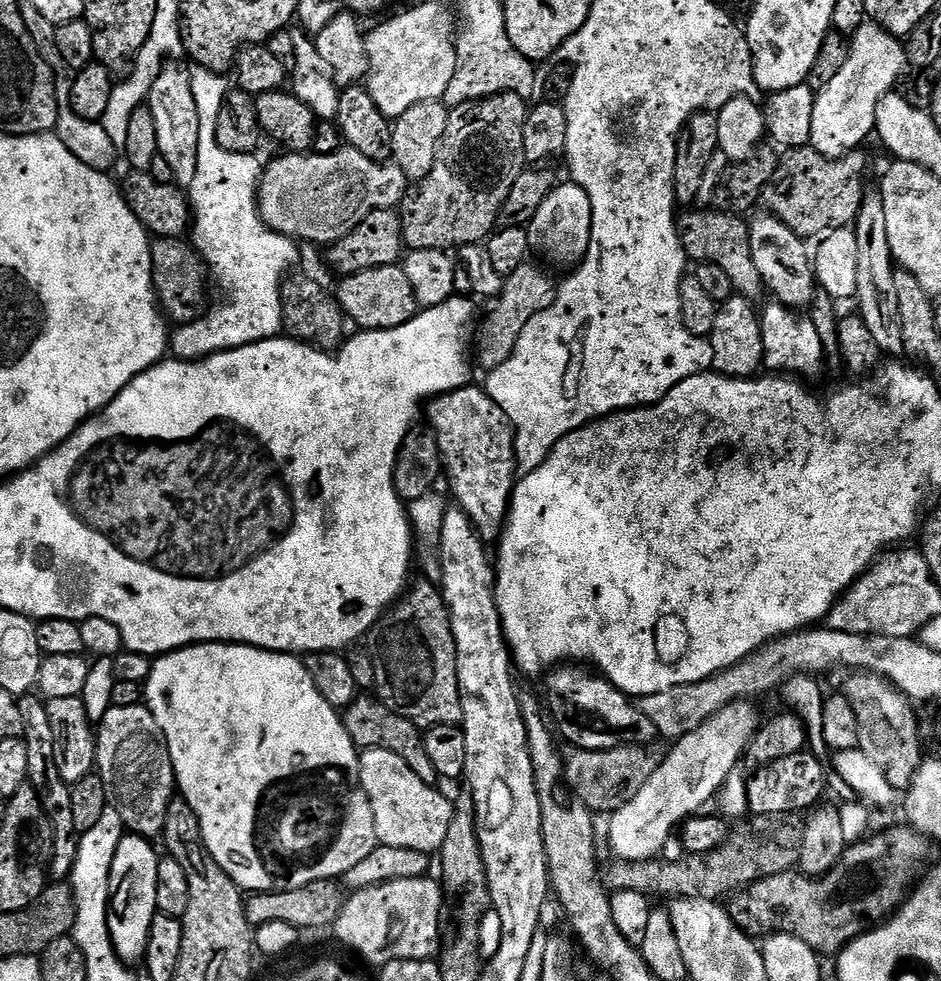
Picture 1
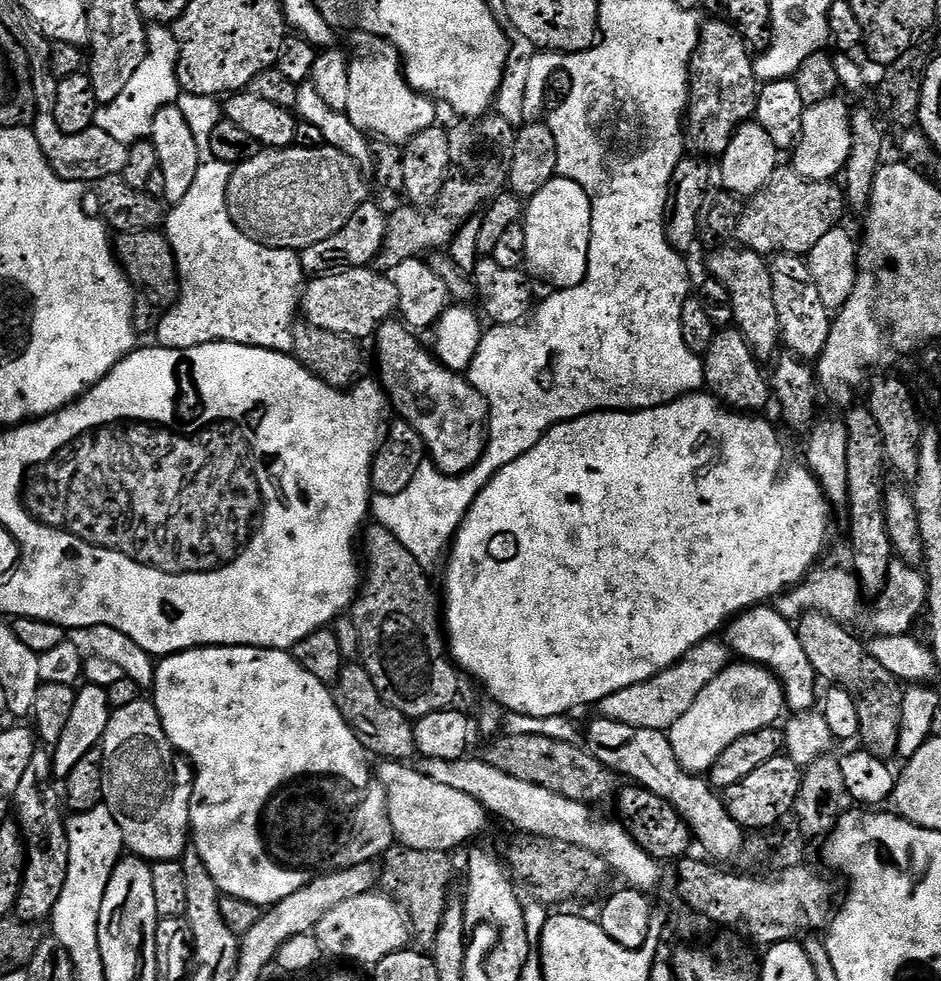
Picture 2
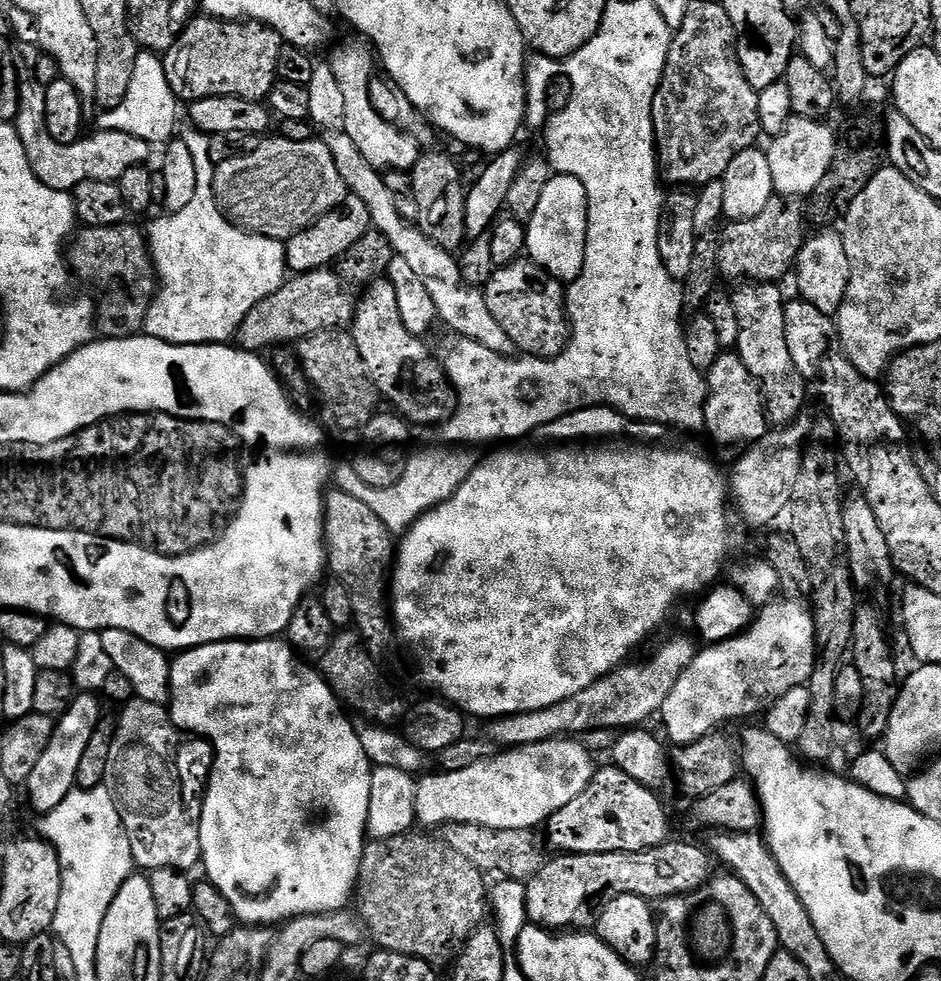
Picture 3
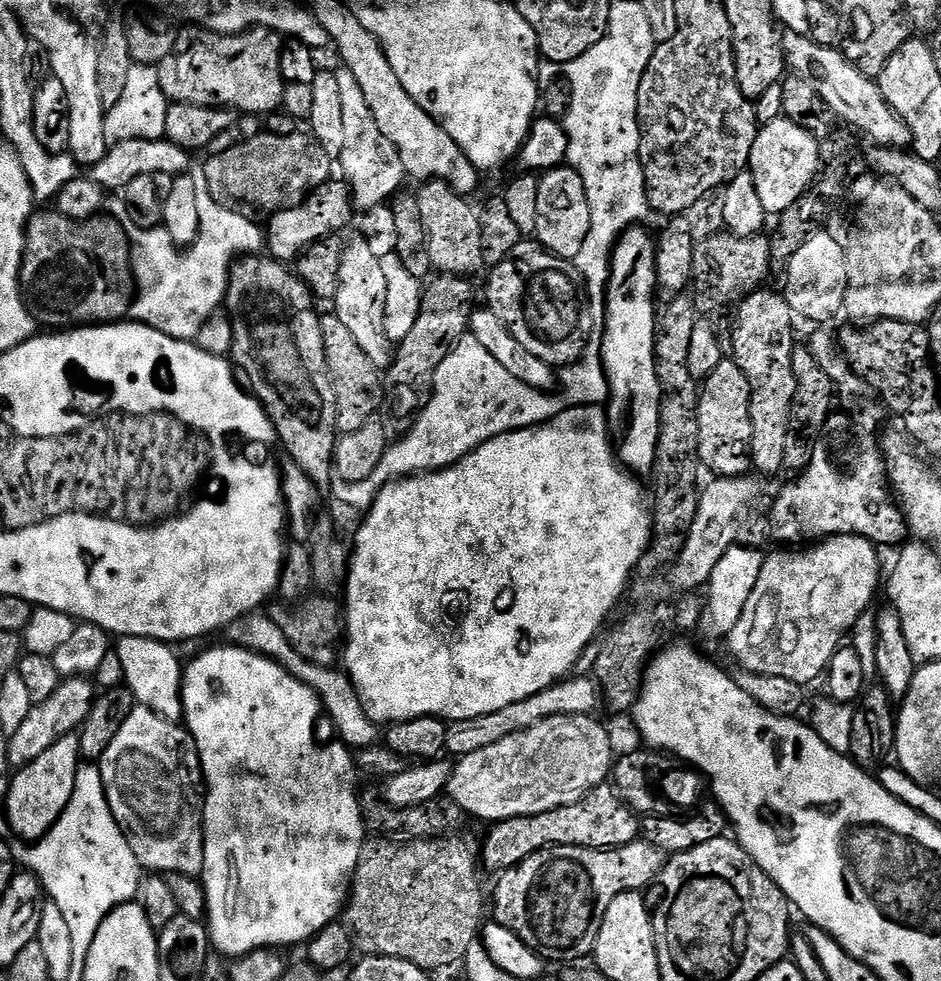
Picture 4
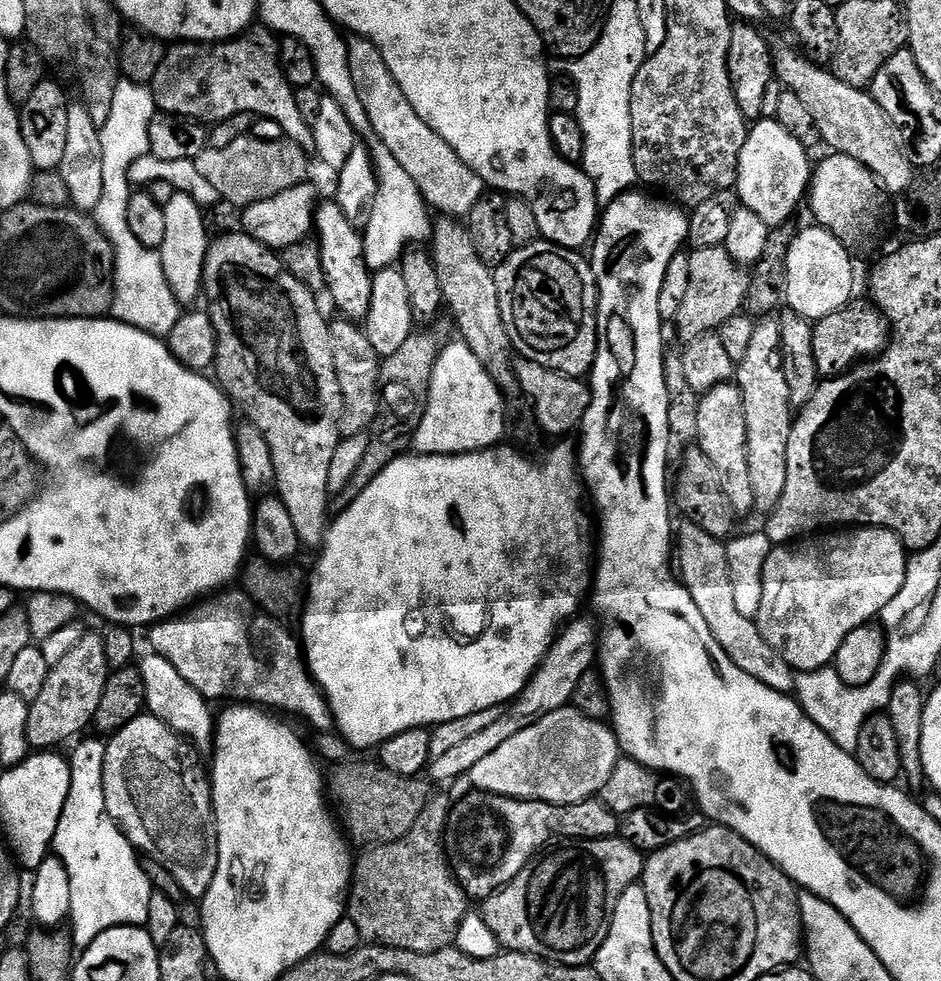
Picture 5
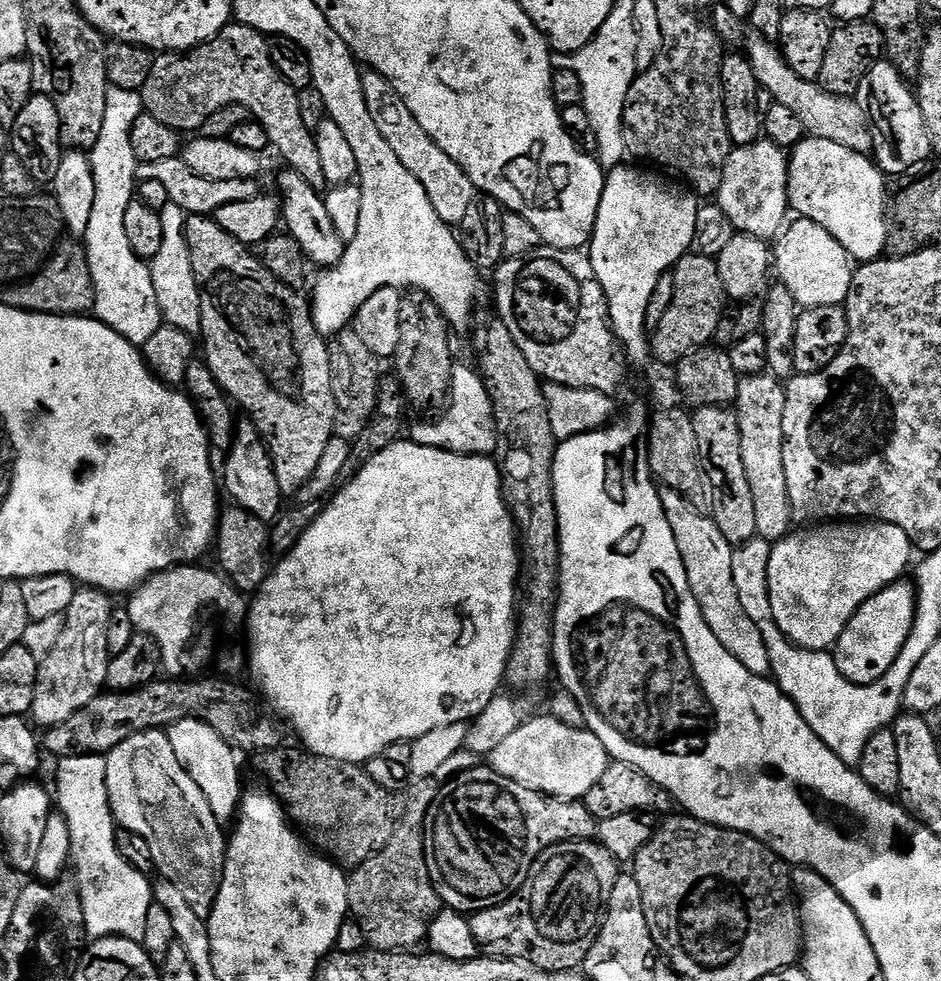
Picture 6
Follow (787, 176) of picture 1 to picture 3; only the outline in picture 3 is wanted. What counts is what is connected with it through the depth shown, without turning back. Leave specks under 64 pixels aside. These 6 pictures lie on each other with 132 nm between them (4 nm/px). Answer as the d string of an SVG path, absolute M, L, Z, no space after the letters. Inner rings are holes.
M779 194L766 202L766 210L749 220L733 220L718 236L717 266L724 280L780 282L793 271L806 239L806 208L799 199Z

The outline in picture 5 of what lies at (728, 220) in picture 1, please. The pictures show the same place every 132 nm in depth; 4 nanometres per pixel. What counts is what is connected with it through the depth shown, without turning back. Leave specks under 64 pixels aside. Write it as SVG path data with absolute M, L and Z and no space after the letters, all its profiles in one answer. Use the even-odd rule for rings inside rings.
M767 315L757 319L754 323L754 334L750 337L750 350L746 350L746 358L742 358L742 362L736 365L736 374L734 383L744 395L744 413L746 414L746 442L748 443L748 465L750 466L750 486L754 490L754 502L756 503L755 511L761 514L773 512L778 506L778 502L782 498L782 490L786 490L786 450L788 449L788 439L790 438L790 430L794 419L794 409L790 402L790 386L786 386L786 374L784 373L784 363L782 362L782 354L780 353L780 343L782 342L782 330L780 329L779 319L775 315Z

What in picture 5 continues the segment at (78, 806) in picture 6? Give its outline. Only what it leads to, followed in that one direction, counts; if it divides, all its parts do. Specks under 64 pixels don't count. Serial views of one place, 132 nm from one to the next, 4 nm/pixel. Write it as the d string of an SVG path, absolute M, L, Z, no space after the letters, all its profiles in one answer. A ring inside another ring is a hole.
M81 739L79 741L81 744L73 750L72 754L70 753L72 777L69 797L66 798L65 808L62 810L56 836L51 845L54 855L64 863L66 874L70 876L70 906L72 907L70 939L80 950L89 948L94 938L98 938L98 934L111 928L118 928L121 924L143 926L146 922L146 913L150 911L150 898L154 891L152 883L146 878L140 865L141 857L106 810L104 759L108 745L103 739L83 740Z

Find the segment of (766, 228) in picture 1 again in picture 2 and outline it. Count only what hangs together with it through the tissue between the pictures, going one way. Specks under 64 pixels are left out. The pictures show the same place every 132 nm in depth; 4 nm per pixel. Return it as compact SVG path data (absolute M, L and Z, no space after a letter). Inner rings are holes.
M776 254L768 260L768 269L774 286L774 306L778 306L783 347L809 362L815 361L824 353L833 317L822 302L822 294L818 294L818 286L814 286L807 259L796 254Z

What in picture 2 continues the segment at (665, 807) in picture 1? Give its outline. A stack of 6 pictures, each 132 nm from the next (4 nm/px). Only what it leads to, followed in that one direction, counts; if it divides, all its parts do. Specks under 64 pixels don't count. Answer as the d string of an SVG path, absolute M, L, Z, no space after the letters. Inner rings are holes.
M732 662L698 694L690 710L674 722L666 735L678 762L687 772L708 774L704 772L719 762L720 755L731 744L738 743L743 736L751 738L758 730L773 727L783 712L786 712L784 687L775 673L756 663Z

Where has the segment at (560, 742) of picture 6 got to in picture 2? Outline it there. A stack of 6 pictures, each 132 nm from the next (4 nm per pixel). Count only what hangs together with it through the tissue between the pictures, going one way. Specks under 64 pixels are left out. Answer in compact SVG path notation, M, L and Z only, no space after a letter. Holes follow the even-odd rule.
M404 762L381 765L378 783L386 790L392 835L403 847L451 853L452 848L460 848L467 840L474 839L490 820L483 805L470 795L442 786L442 782L434 782L434 778L426 778L419 767Z

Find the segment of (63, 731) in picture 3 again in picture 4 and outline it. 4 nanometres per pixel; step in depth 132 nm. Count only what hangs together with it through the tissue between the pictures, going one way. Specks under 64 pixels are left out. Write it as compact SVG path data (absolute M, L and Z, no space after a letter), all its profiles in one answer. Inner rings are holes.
M75 733L59 739L46 753L19 769L12 779L11 788L4 798L11 828L19 839L35 842L56 824L57 818L73 796L74 782L80 765L80 737Z

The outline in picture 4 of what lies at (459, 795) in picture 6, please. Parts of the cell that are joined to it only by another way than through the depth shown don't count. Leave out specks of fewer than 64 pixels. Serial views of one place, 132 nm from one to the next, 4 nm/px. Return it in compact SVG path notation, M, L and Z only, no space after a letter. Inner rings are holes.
M611 783L599 784L578 802L555 808L537 816L510 818L491 825L484 840L482 864L493 868L496 874L507 872L515 864L521 864L527 856L554 844L582 846L583 848L621 848L632 844L641 835L642 820Z

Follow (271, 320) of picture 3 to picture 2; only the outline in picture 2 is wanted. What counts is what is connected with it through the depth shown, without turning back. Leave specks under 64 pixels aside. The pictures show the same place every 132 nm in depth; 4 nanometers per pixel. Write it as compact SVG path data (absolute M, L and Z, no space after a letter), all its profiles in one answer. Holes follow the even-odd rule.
M369 266L345 268L342 272L330 272L327 276L309 279L303 285L299 307L313 329L364 342L367 336L368 339L375 337L377 330L397 315L400 303L391 275Z

